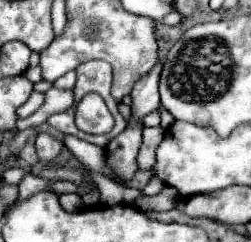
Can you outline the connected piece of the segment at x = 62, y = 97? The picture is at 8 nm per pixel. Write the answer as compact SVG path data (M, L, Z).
M46 91L46 101L44 105L32 113L30 117L26 119L20 119L18 121L18 129L30 129L30 127L40 127L50 115L54 113L60 113L64 107L70 107L74 101L74 93L72 91Z

